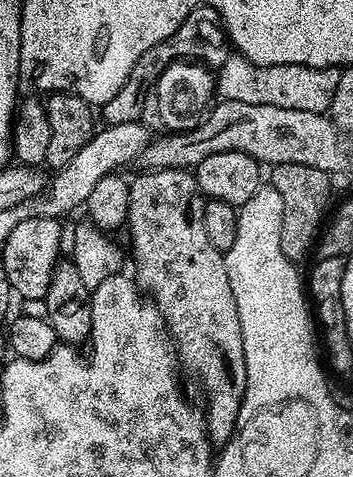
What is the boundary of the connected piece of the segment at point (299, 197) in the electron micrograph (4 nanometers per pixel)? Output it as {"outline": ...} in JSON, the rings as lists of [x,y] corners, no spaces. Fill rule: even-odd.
{"outline":[[[276,164],[269,169],[269,183],[280,190],[284,198],[284,222],[280,226],[280,250],[288,259],[302,262],[315,247],[316,241],[324,227],[330,204],[330,184],[332,178],[324,170],[299,164]],[[326,207],[327,212],[326,212]]]}

